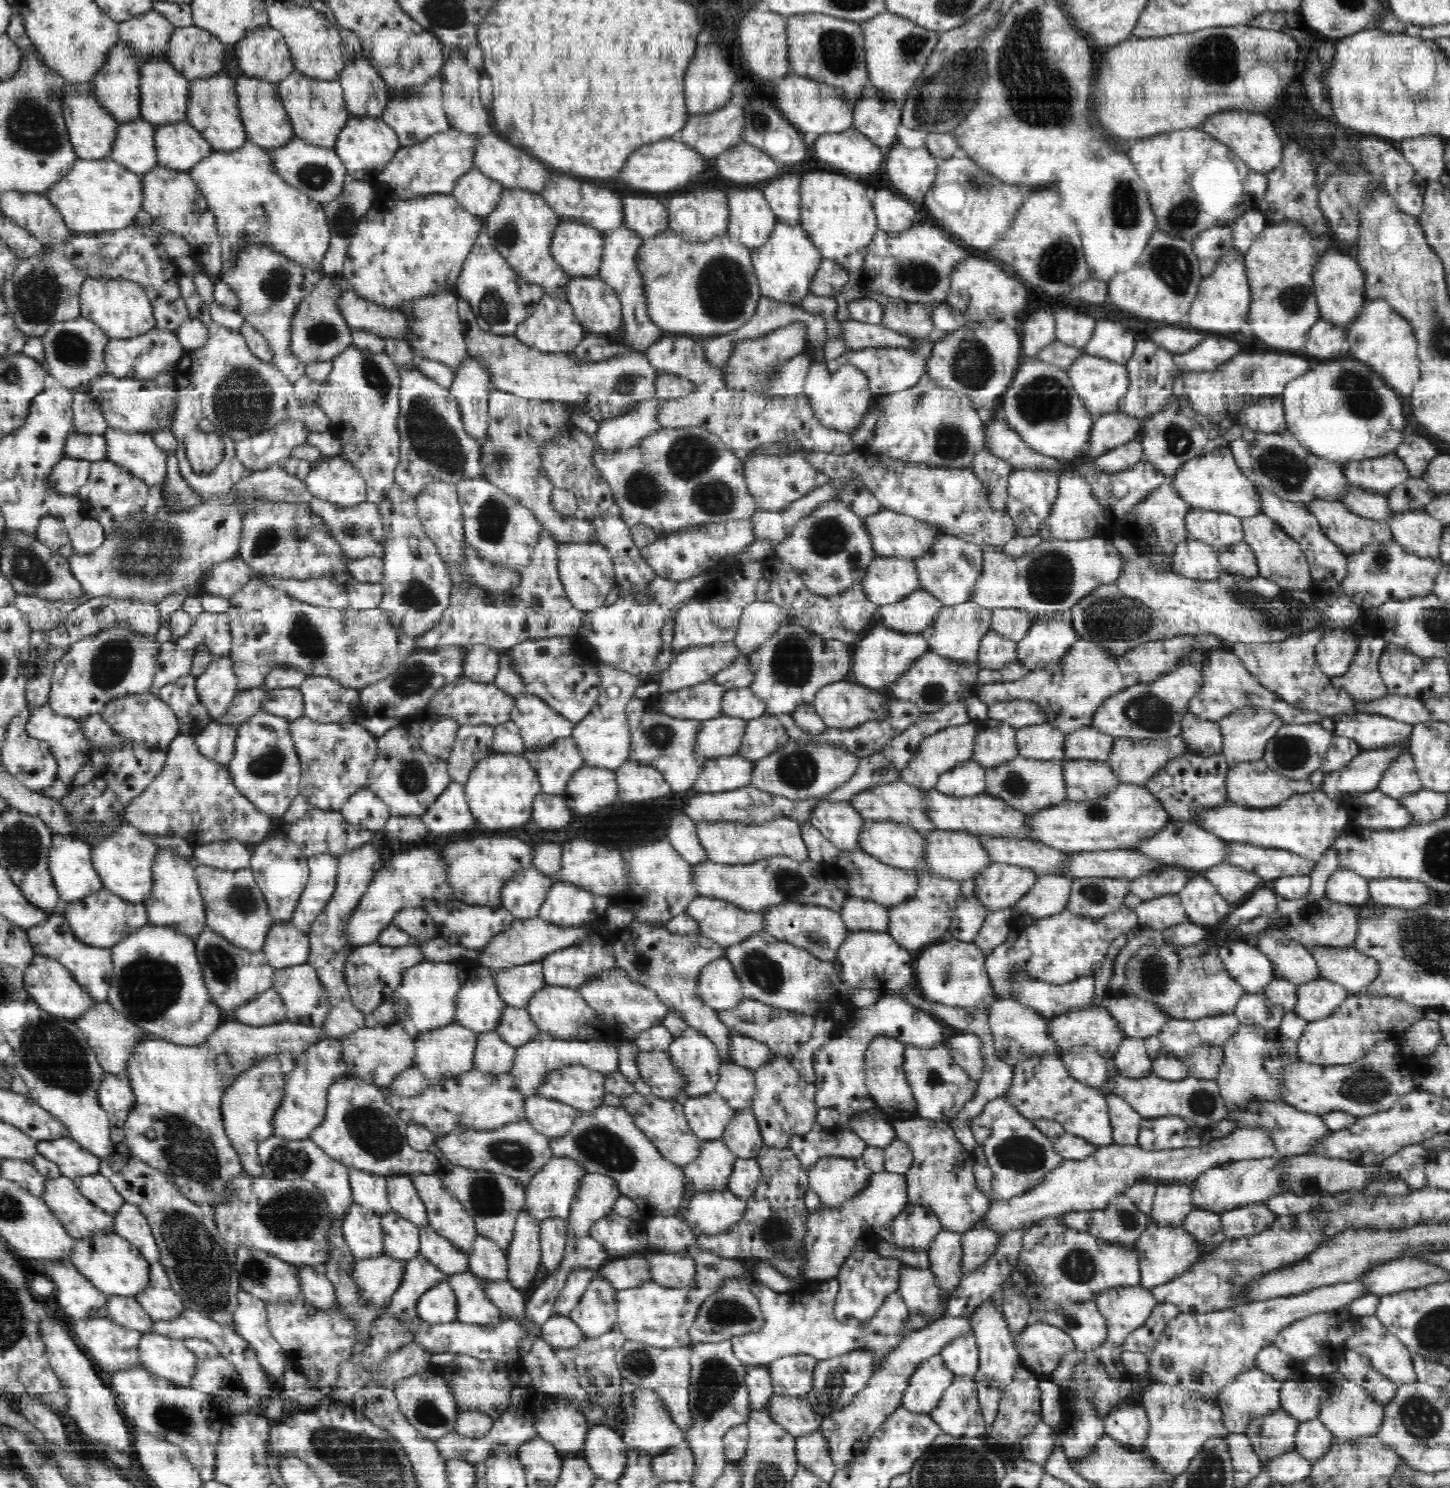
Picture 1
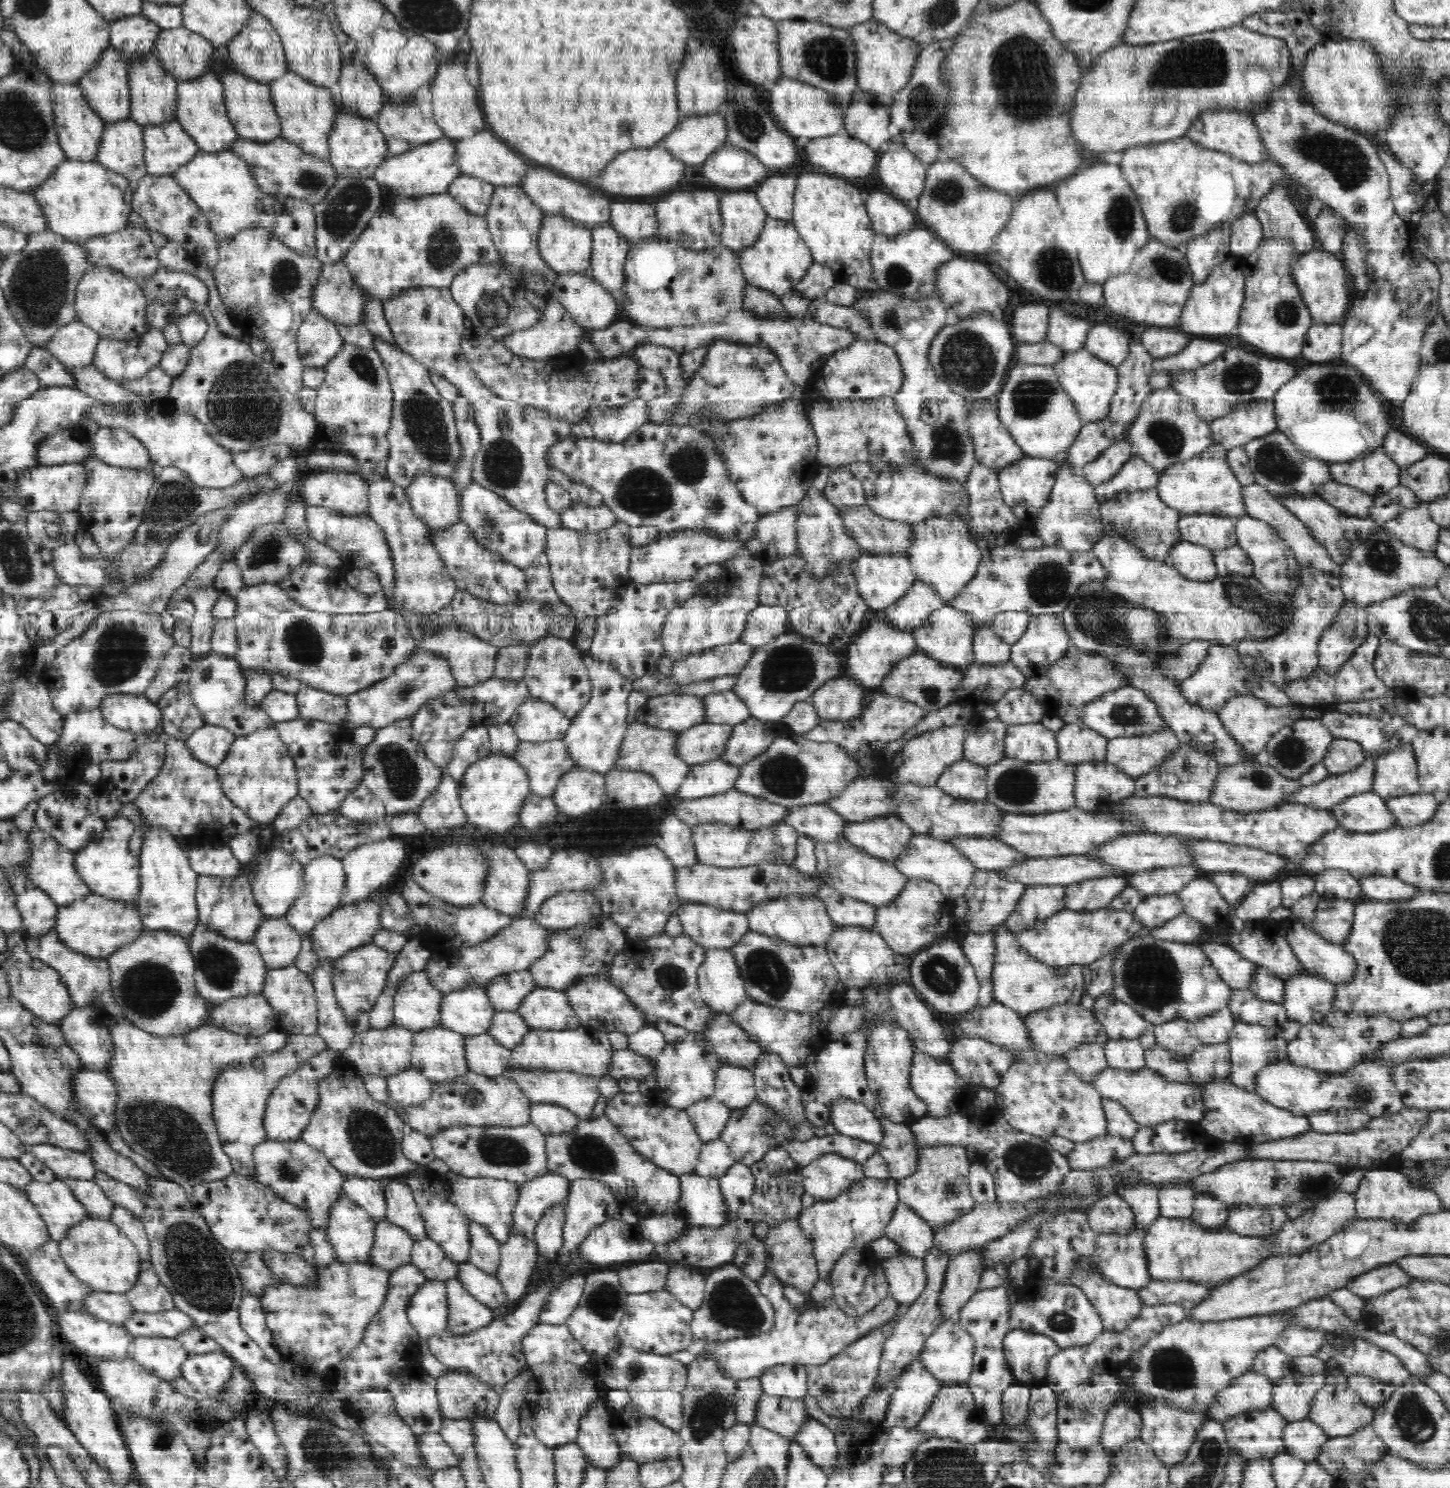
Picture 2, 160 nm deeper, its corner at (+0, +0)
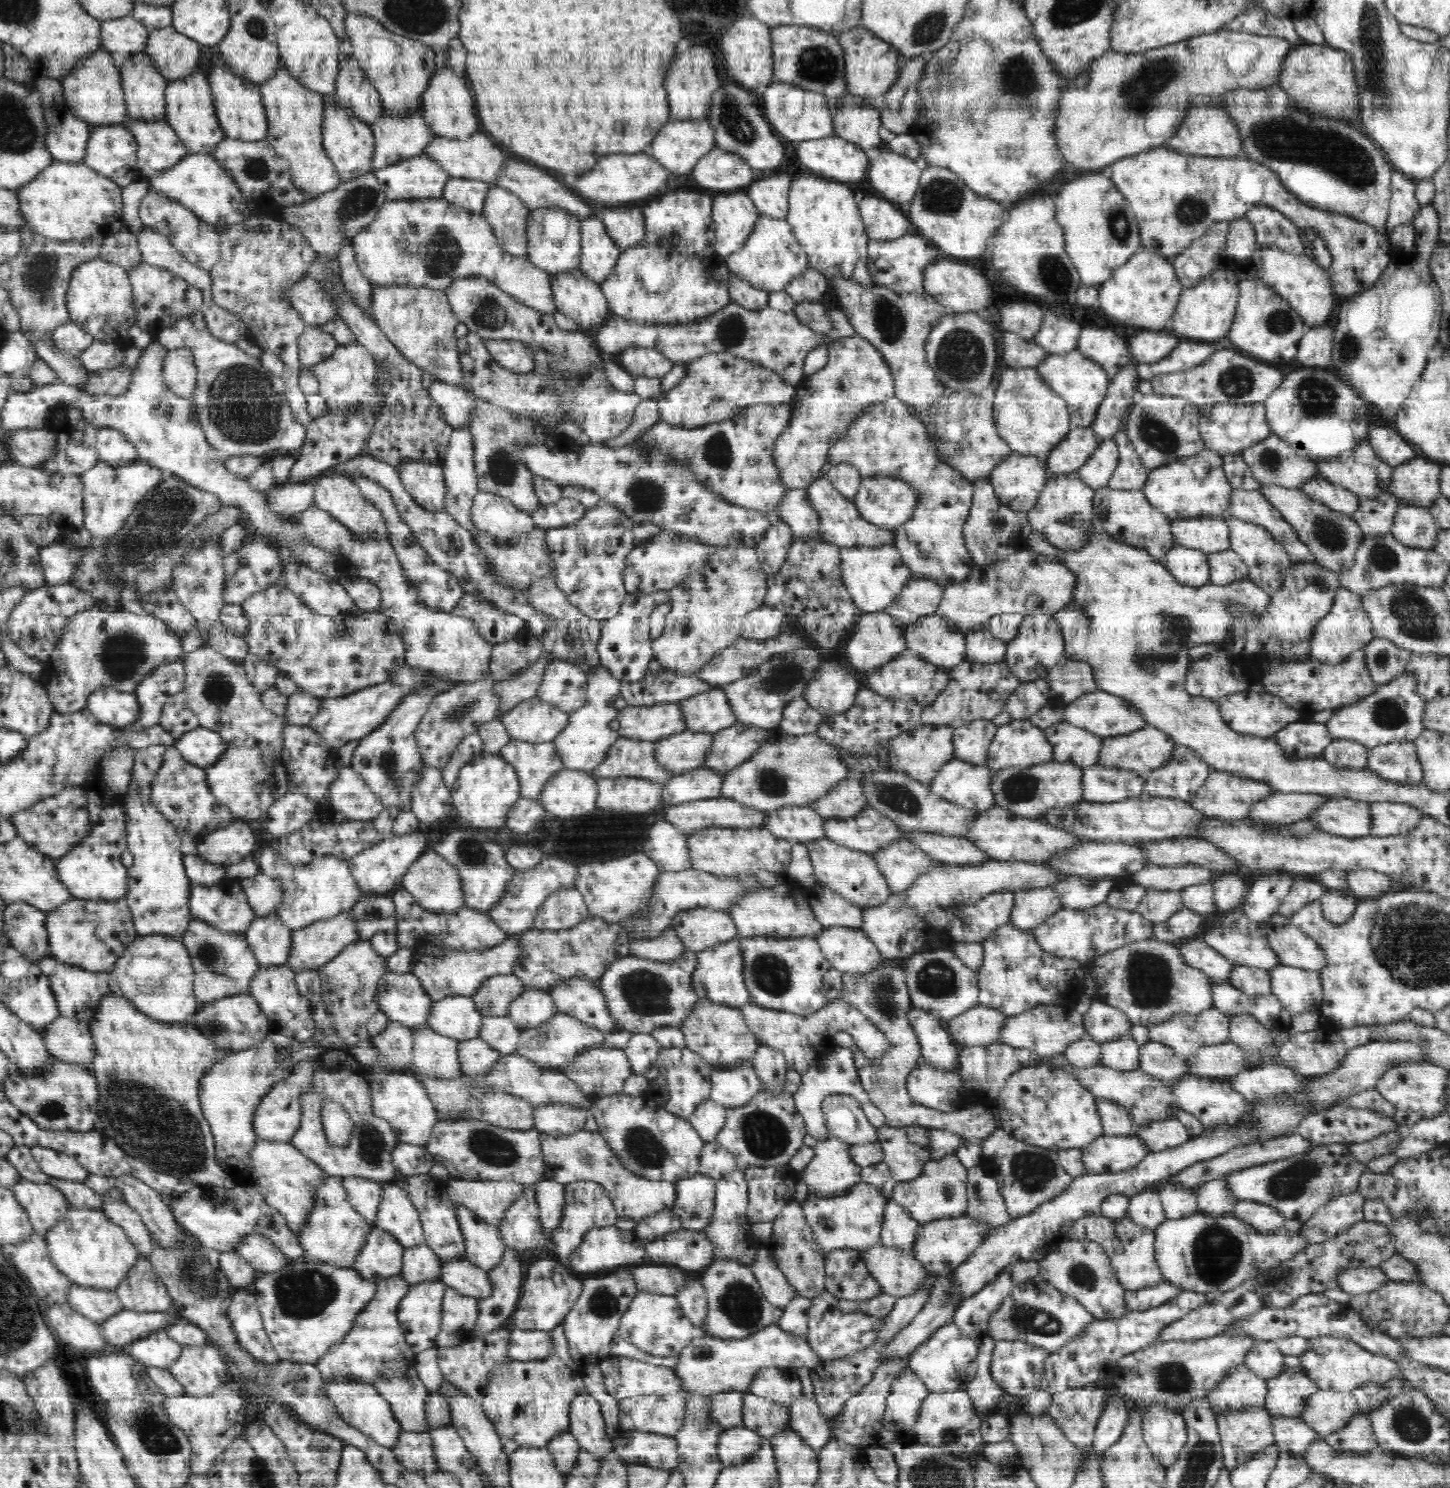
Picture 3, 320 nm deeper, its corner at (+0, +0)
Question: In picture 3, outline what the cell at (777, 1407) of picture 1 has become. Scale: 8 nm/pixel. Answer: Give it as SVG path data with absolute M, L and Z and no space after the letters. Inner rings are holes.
M747 1392L743 1399L742 1422L744 1427L770 1439L788 1427L789 1407Z

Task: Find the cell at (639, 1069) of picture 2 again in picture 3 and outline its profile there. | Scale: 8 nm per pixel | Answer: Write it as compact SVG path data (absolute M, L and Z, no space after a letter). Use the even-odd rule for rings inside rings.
M606 1042L578 1054L576 1060L558 1070L593 1098L622 1093L624 1082L632 1075L625 1050Z

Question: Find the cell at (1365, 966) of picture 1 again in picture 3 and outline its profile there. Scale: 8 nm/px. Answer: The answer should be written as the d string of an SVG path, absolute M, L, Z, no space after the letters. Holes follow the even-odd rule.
M1277 912L1270 919L1260 922L1258 925L1282 965L1315 971L1319 971L1326 966L1325 952L1316 944L1315 940L1302 932L1302 929L1294 926L1290 917L1283 916Z

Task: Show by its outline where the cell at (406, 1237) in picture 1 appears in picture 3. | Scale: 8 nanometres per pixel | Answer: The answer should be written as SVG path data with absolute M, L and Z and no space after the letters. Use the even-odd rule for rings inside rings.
M373 1227L352 1268L362 1279L378 1282L401 1272L404 1250L395 1236Z

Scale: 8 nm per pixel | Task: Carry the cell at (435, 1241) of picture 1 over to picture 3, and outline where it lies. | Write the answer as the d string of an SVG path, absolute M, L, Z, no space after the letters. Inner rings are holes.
M425 1243L406 1248L403 1254L403 1266L400 1277L410 1286L438 1281L444 1262Z

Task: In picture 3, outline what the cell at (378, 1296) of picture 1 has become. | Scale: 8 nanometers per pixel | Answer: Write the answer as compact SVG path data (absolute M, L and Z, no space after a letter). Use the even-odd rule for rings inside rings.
M308 1258L290 1261L278 1272L260 1273L251 1289L263 1326L281 1360L316 1364L354 1328L362 1310L376 1295L378 1282L362 1279L354 1268L337 1268Z

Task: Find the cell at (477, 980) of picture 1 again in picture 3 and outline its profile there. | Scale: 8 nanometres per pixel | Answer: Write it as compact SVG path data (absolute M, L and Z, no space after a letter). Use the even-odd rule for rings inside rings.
M449 996L433 1001L424 1026L464 1041L479 1036L483 1018L471 996Z

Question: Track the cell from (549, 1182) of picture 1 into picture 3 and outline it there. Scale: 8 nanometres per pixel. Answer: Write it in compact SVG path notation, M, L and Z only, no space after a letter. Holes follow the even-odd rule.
M533 1184L525 1186L522 1196L504 1213L499 1224L502 1241L512 1250L534 1249L544 1243L544 1227L538 1222L539 1206Z

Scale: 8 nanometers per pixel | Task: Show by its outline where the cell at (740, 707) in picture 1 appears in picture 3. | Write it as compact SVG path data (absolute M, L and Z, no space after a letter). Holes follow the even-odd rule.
M719 686L677 703L685 720L685 730L690 732L715 733L736 722L728 697Z

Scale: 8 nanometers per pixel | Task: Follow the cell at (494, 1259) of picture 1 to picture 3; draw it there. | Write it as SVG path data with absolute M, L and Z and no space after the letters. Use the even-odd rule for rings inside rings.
M455 1205L457 1209L457 1221L459 1222L461 1233L464 1237L466 1245L466 1254L464 1259L475 1264L478 1269L488 1272L500 1264L508 1246L502 1241L499 1227L490 1225L478 1218L478 1215L470 1211L470 1209Z

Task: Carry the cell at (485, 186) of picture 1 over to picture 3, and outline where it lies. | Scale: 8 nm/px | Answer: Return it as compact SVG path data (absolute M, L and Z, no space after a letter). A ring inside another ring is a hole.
M450 178L441 197L472 213L481 213L491 186L478 179Z

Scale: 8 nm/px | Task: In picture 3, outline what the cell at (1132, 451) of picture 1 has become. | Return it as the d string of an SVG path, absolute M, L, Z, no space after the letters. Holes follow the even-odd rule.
M1113 439L1103 440L1077 471L1090 488L1099 489L1107 486L1118 461L1117 444Z

